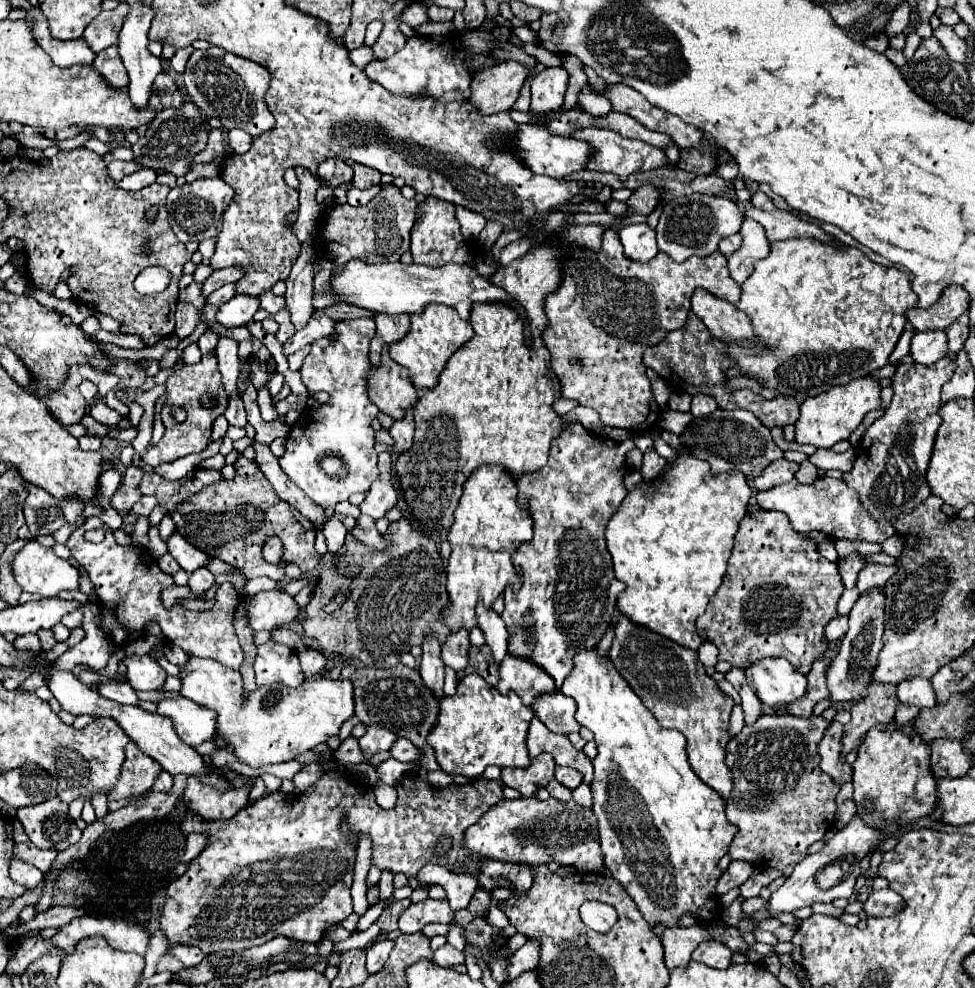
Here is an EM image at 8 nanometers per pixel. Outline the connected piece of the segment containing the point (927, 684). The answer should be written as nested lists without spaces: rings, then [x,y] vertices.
[[[915,678],[915,680],[903,680],[903,684],[897,684],[897,698],[903,704],[913,704],[919,708],[933,708],[935,692],[931,688],[931,680]]]

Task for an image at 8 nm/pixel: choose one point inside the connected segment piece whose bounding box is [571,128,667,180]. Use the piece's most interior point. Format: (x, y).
(612, 153)

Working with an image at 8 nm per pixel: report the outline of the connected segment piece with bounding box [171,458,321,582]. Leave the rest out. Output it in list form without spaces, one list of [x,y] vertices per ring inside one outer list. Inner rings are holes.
[[[237,458],[233,466],[233,480],[215,482],[177,504],[175,512],[171,512],[171,520],[175,522],[177,532],[201,552],[241,568],[247,578],[267,576],[275,582],[283,582],[287,562],[295,562],[305,574],[313,572],[321,558],[319,554],[315,558],[315,526],[275,494],[273,486],[267,482],[265,474],[253,460]],[[271,536],[277,536],[283,542],[279,564],[269,564],[263,558],[263,544]]]

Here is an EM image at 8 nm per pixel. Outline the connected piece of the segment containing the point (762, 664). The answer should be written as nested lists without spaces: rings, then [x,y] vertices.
[[[765,658],[753,664],[747,672],[747,684],[767,706],[791,704],[807,692],[807,678],[799,674],[789,660]]]

